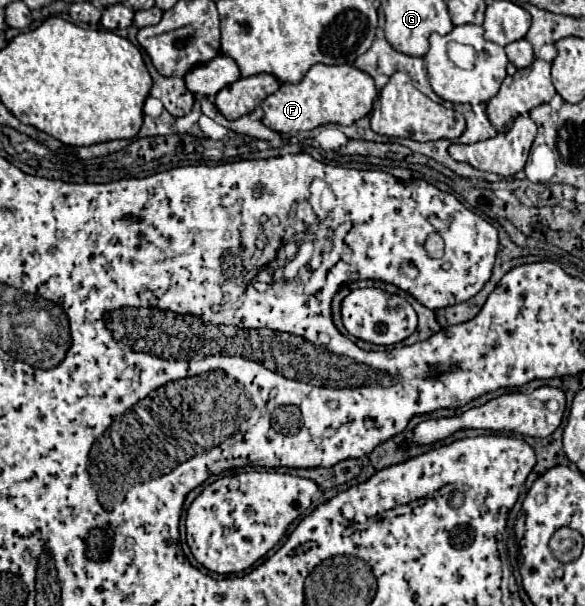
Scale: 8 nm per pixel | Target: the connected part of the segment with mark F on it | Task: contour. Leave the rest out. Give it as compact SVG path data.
M314 65L300 83L282 83L280 89L268 95L260 109L264 111L262 123L278 133L298 133L326 125L352 125L372 111L376 99L374 79L352 65Z

